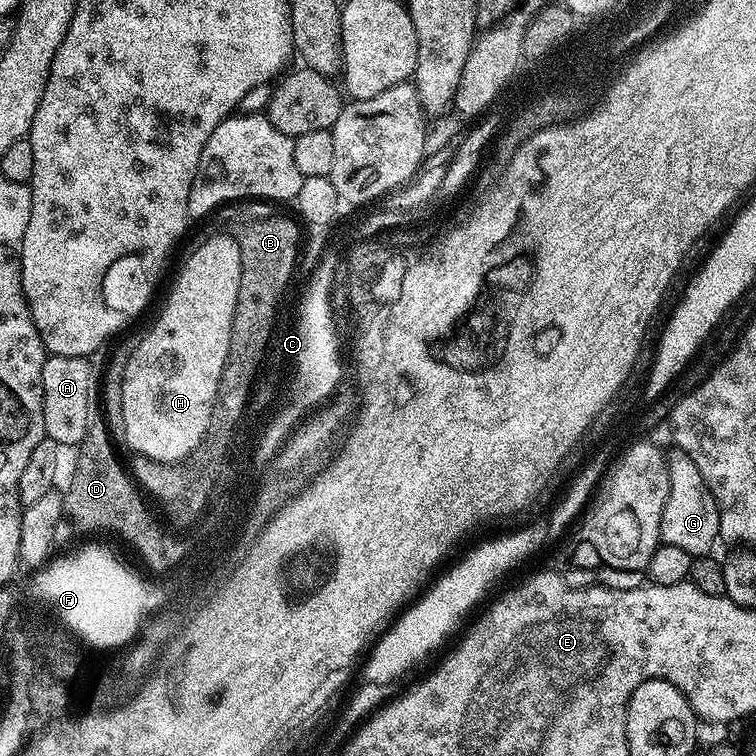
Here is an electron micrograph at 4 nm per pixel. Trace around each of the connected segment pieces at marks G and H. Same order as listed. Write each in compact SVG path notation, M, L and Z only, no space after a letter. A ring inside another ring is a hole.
M683 454L673 455L668 469L670 474L670 494L664 507L660 534L663 543L679 546L693 558L709 555L712 547L720 540L720 511L714 494L702 478L702 470Z
M230 234L202 241L185 258L164 300L164 309L157 314L152 329L141 335L138 348L126 362L121 376L118 420L124 423L124 440L136 456L145 456L157 464L179 465L203 444L200 435L206 431L204 426L212 404L212 388L220 376L220 364L228 348L228 319L234 314L241 275L241 255Z

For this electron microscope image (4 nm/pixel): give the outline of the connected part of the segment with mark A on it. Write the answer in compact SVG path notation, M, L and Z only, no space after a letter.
M49 355L40 374L42 390L42 414L45 437L59 446L79 445L86 434L86 414L94 407L92 400L92 368L83 356Z

